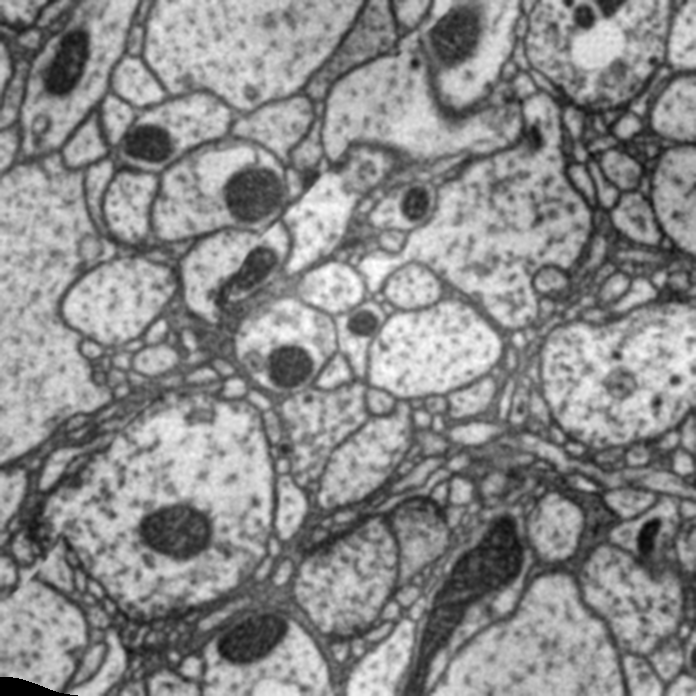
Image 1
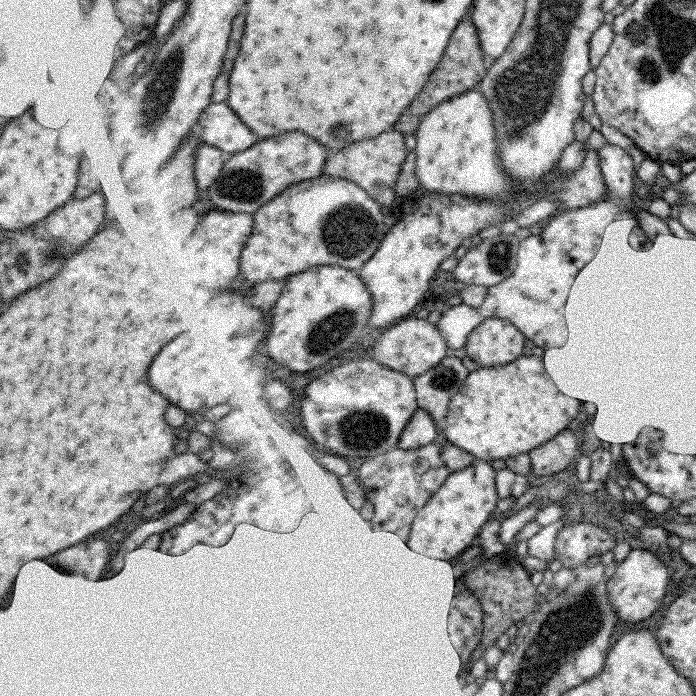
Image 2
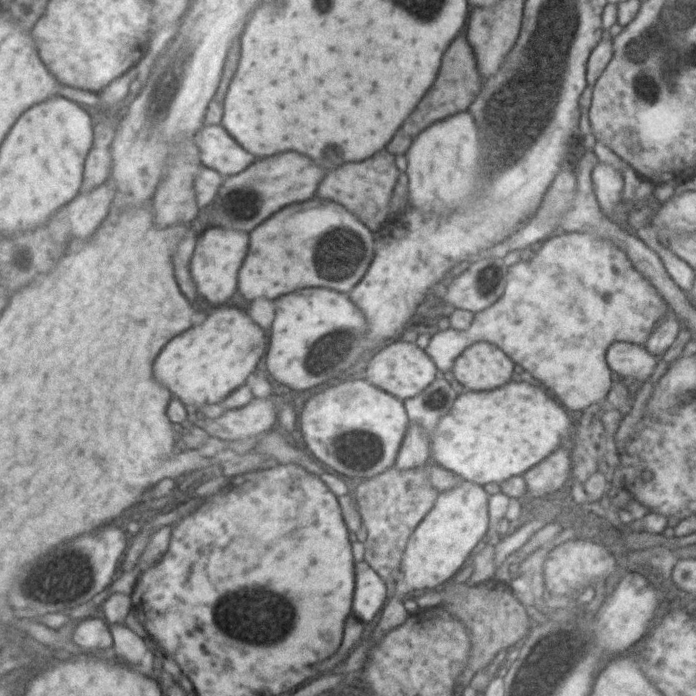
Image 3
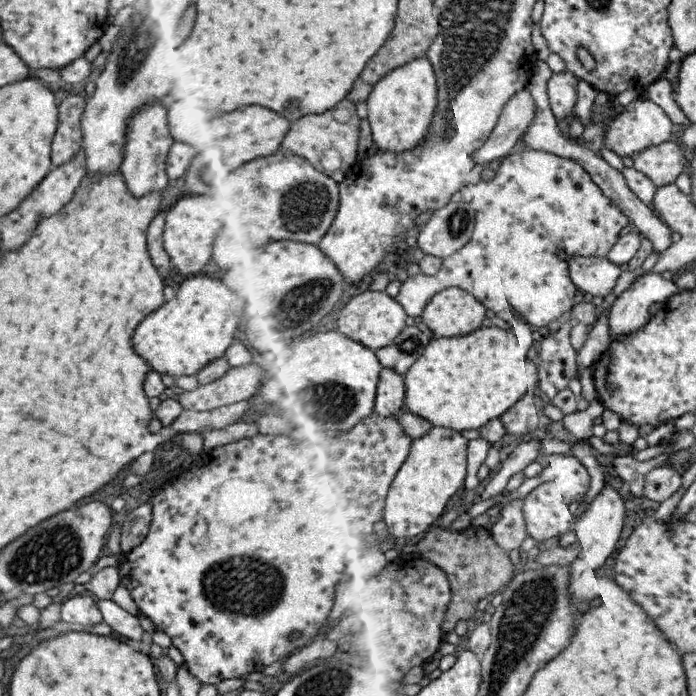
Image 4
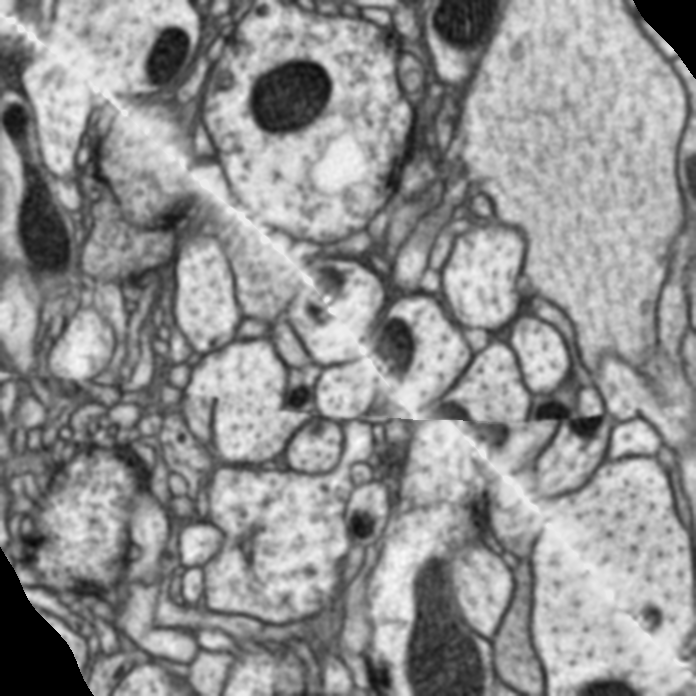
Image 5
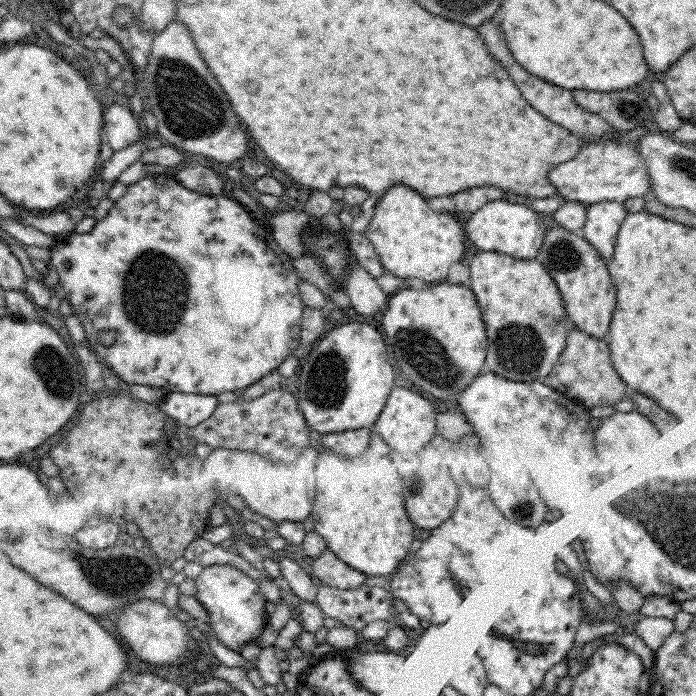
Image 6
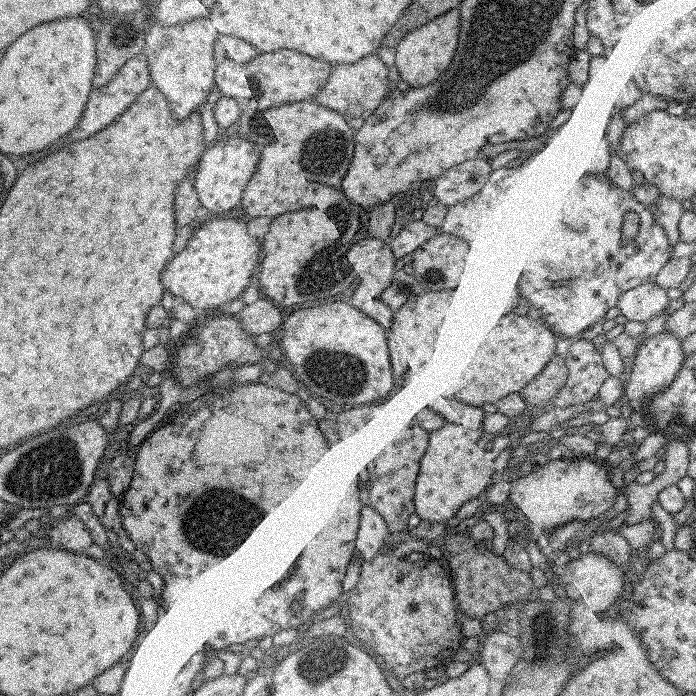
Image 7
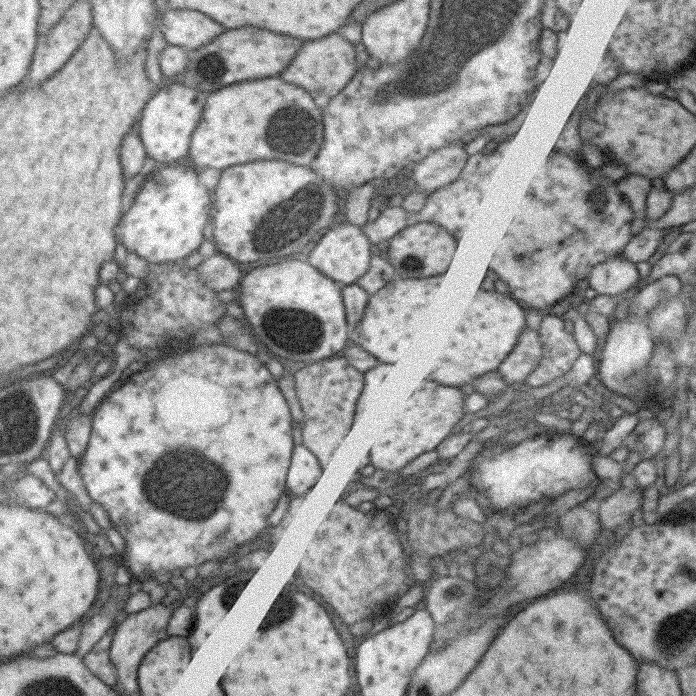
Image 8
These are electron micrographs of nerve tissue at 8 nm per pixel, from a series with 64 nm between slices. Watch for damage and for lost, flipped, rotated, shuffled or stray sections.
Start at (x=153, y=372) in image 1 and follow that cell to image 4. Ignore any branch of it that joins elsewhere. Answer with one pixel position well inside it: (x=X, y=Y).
(x=239, y=383)

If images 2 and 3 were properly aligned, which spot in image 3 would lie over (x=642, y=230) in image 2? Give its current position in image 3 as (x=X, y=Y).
(x=630, y=255)

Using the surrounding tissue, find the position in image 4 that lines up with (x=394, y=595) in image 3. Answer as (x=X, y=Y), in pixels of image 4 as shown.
(x=374, y=545)

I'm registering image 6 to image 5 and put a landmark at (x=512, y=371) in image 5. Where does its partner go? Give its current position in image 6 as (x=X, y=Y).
(x=503, y=262)

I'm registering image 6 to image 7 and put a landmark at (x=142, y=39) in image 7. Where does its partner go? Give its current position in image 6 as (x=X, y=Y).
(x=631, y=128)

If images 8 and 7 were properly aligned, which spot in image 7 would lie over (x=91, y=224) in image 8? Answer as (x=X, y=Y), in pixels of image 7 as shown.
(x=140, y=269)

